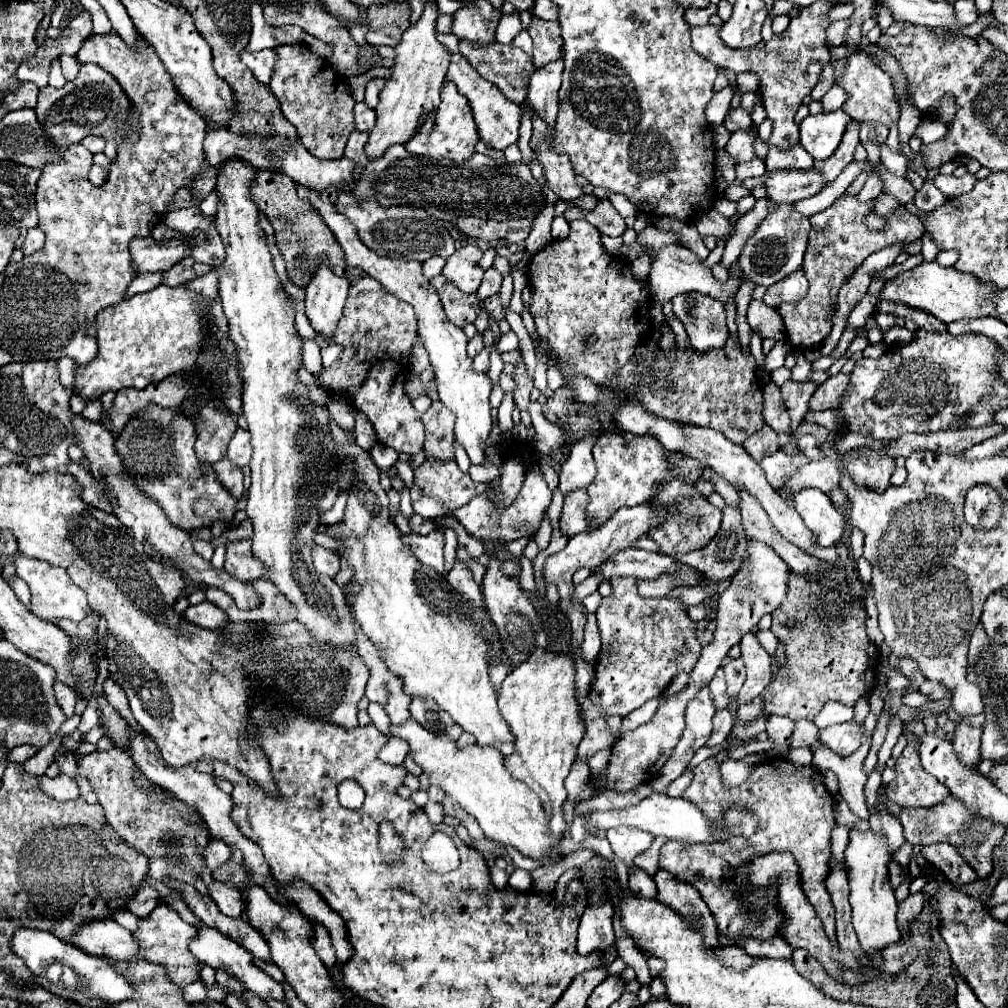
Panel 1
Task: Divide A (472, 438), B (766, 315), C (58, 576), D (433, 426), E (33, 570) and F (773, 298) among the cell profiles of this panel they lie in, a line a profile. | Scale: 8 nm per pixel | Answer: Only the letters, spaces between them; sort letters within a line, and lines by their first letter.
A
B
C E
D
F

